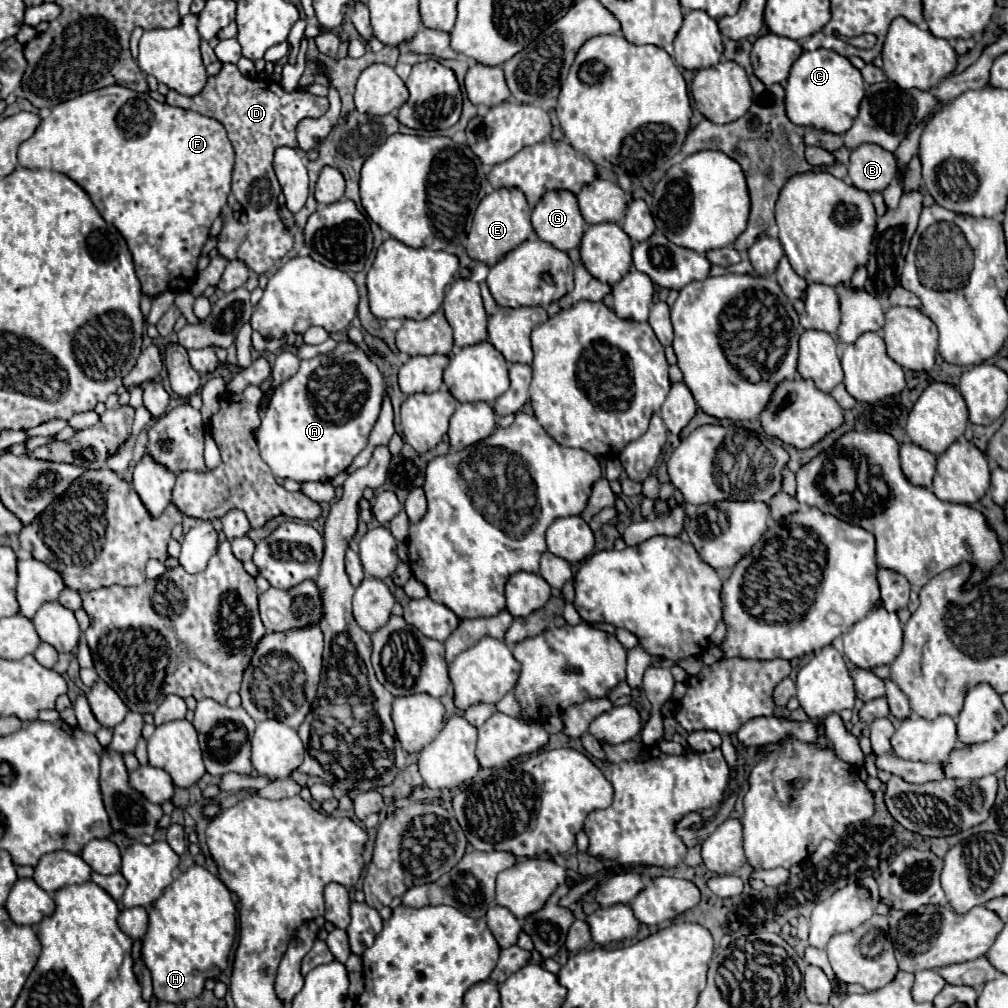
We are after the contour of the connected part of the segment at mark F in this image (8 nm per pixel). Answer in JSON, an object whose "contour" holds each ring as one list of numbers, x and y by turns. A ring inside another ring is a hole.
{"contour":[[110,85,110,87,90,91,90,93,84,93,80,97,74,97,70,101,64,101,64,103,56,105,52,109,52,113,46,119,42,119,42,123,36,129,36,133,28,141,24,141,20,145,20,149,18,149,18,163,22,167,28,167,28,169,60,171,60,173,68,175,70,179,74,179,90,195,92,203,96,205,96,209,104,217,104,221,110,223,110,225,114,225,122,233,122,237,126,239,128,249,130,249,130,253,134,257,136,275,138,275,138,279,142,283,142,293,148,293,148,295,156,297,156,295,164,293,166,289,186,291,194,283,194,279,196,279,196,263,198,263,198,257,200,257,200,249,206,243,208,231,210,231,214,219,220,215,220,209,226,203,226,197,230,193,230,177,232,177,232,167,234,167,234,149,232,149,232,145,230,145,230,141,226,137,224,125,218,123,216,119,200,115,196,111,186,111,186,109,180,109,180,107,170,107,166,103,160,103,160,101,152,99,148,93,134,93,134,91,130,91,130,89,122,87,122,85],[124,105,126,105,126,127,120,129,116,117,118,117,120,109]]}

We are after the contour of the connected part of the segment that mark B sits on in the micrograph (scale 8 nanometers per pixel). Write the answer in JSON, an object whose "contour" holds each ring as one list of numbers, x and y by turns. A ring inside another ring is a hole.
{"contour":[[864,143,852,151,848,175,860,191,884,191,896,177,896,159,882,147]]}

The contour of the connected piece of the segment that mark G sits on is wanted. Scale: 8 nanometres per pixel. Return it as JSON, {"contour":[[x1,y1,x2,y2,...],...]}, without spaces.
{"contour":[[566,189,544,193,532,211,532,227,542,241,560,251,578,247,584,233,584,219,578,211,576,197]]}

